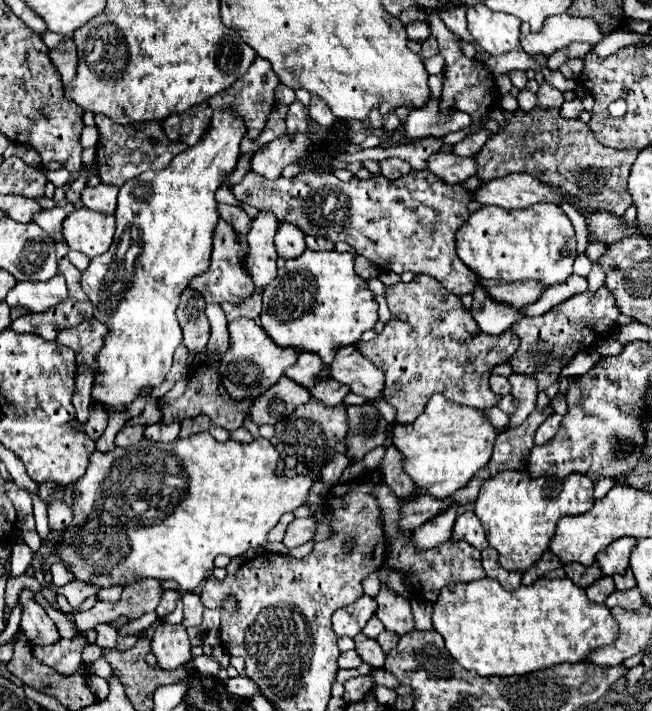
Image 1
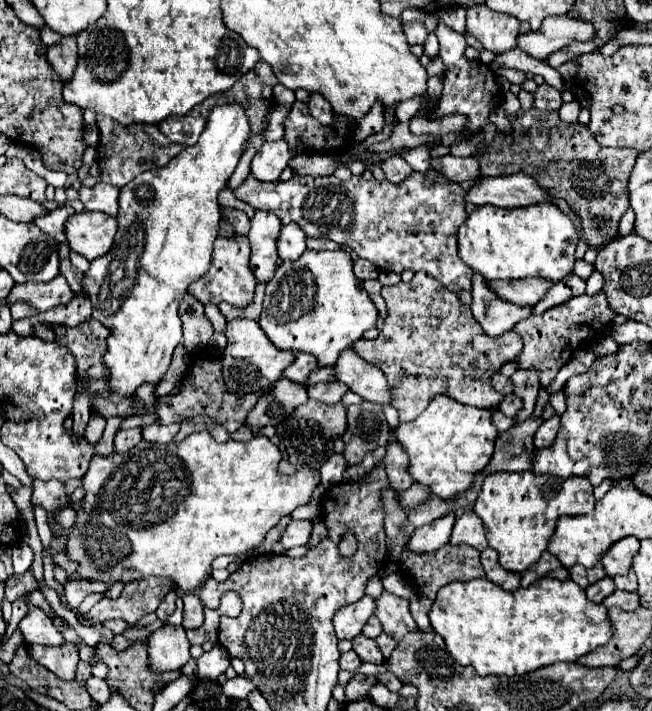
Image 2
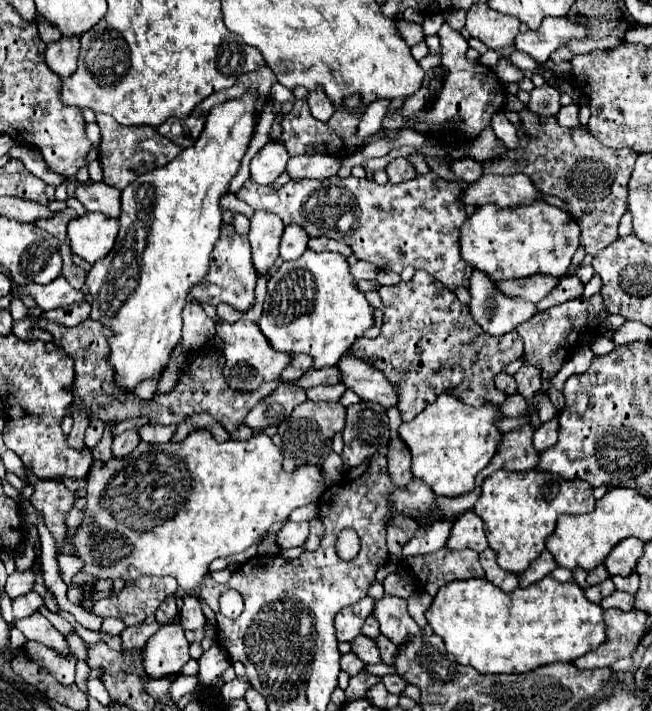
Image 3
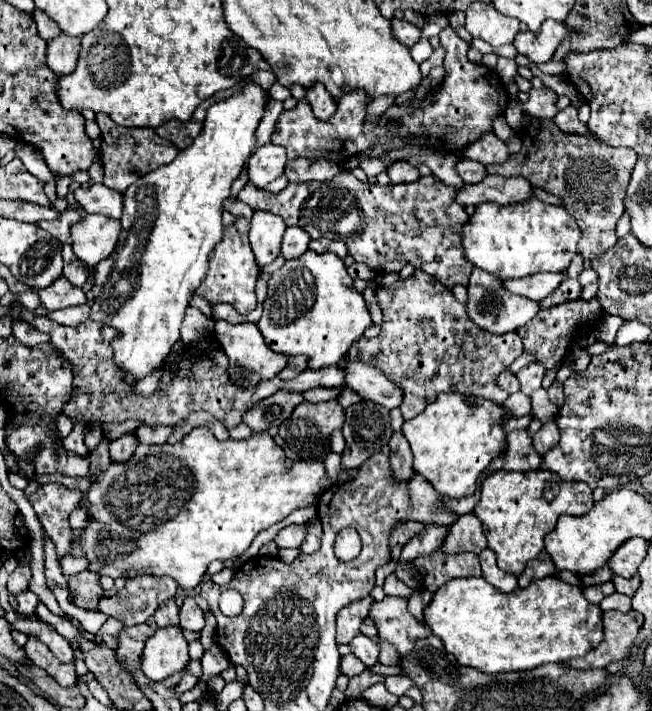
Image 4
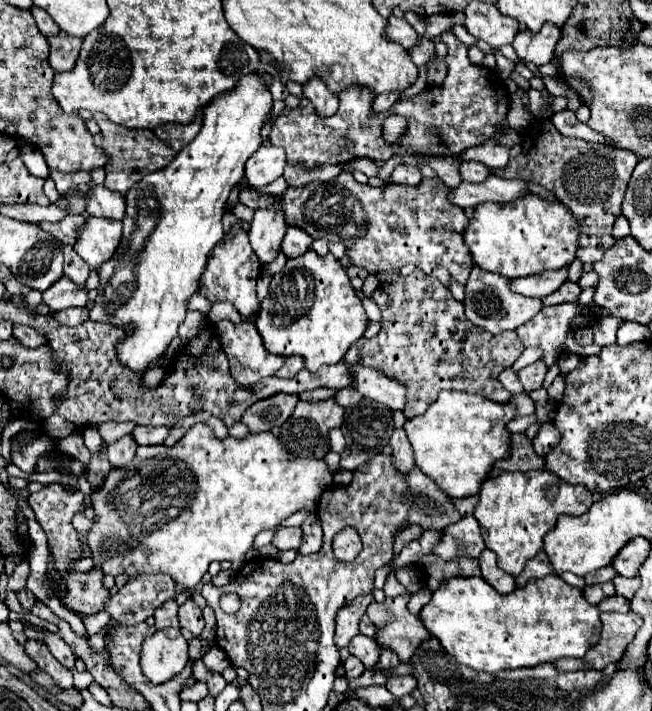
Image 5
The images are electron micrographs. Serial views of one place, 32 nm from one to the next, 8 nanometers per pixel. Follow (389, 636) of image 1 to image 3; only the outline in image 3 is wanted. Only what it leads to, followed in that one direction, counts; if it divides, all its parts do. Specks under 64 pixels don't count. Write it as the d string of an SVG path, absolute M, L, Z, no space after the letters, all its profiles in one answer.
M378 636L378 638L376 638L376 644L378 644L378 648L380 648L382 662L384 662L384 664L392 664L398 648L396 648L392 642L388 642L384 636Z

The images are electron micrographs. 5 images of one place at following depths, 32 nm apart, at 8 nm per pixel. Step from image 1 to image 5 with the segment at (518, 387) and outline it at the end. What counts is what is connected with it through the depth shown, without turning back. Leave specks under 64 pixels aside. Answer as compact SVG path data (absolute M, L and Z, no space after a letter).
M538 360L538 362L522 368L522 370L518 372L518 376L520 376L520 382L524 384L524 390L526 390L526 392L532 392L532 390L540 388L542 382L544 382L546 372L548 372L548 366L544 364L544 360Z

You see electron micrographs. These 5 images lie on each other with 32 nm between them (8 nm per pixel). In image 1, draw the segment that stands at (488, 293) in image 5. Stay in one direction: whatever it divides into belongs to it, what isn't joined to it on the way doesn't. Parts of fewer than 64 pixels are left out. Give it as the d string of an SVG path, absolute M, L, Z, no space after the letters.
M476 280L476 288L472 292L474 302L472 302L472 316L482 328L482 332L490 336L498 336L506 330L510 330L512 324L516 324L522 318L522 310L504 302L496 302L490 298L490 294L484 290L480 280Z

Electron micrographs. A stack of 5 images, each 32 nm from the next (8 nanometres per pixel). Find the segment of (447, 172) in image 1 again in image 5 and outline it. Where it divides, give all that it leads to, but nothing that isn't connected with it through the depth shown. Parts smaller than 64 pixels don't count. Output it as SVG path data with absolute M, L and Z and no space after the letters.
M462 162L460 174L462 174L462 180L482 182L482 180L486 180L492 172L490 172L488 166L484 166L484 164L480 164L480 162Z

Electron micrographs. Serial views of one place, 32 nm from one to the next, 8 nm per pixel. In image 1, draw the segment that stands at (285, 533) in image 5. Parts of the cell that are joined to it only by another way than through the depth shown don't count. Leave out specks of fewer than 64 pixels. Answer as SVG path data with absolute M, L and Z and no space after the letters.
M296 518L296 520L292 520L292 522L288 524L282 544L284 544L286 548L302 546L302 544L306 544L306 542L312 540L314 530L316 530L314 518Z

